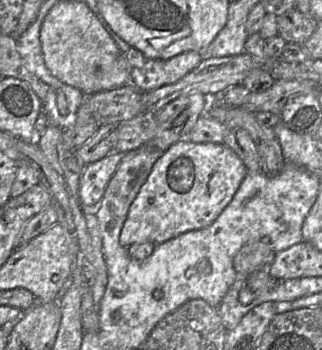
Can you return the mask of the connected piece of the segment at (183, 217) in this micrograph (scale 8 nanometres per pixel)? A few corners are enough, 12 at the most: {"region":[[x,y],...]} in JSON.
{"region":[[182,139],[155,162],[120,244],[211,225],[246,173],[224,143]]}

